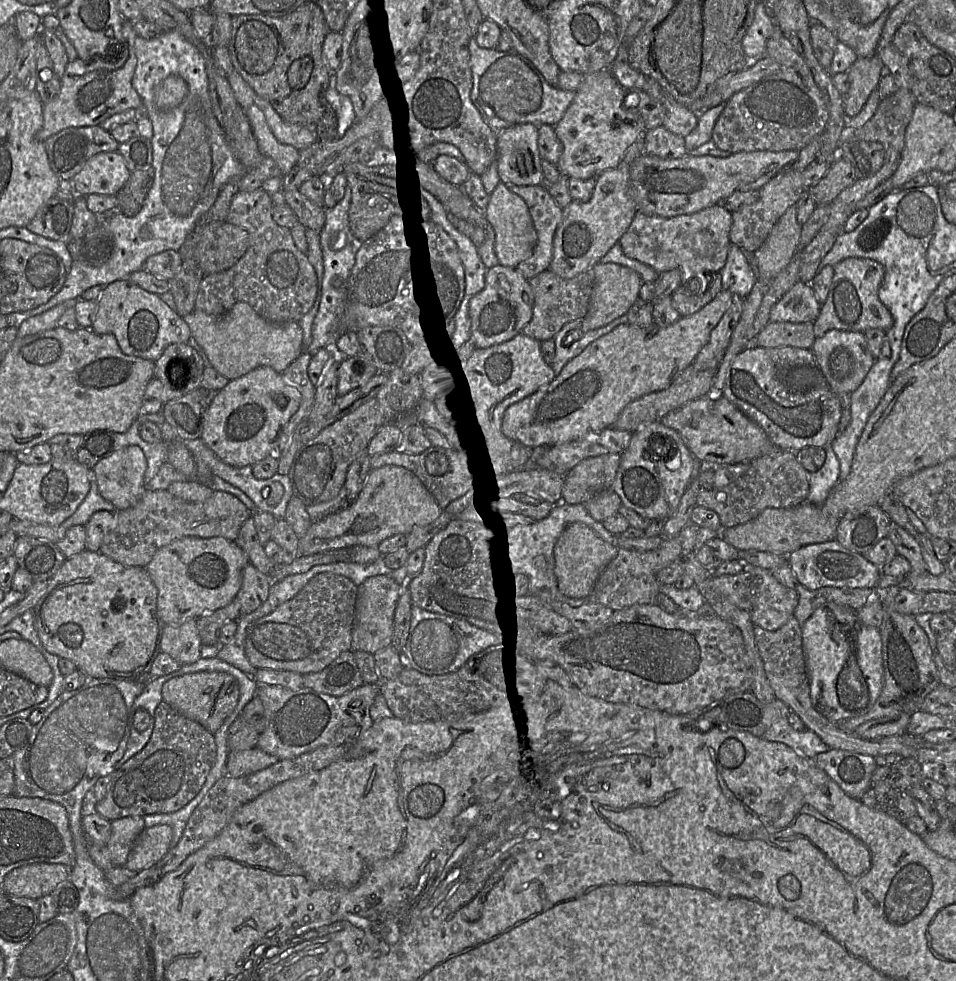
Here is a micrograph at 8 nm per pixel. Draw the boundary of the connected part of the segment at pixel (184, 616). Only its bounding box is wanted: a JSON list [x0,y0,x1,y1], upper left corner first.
[145,537,249,626]

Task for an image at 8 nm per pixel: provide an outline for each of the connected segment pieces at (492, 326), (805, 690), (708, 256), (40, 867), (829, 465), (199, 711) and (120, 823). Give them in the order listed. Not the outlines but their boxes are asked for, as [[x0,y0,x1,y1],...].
[[471,264,534,348],[754,616,922,757],[618,204,732,292],[3,863,70,900],[806,446,840,505],[162,672,239,735],[107,816,145,866]]

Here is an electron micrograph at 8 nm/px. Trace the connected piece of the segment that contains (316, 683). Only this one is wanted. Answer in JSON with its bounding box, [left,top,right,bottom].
[302,650,364,696]

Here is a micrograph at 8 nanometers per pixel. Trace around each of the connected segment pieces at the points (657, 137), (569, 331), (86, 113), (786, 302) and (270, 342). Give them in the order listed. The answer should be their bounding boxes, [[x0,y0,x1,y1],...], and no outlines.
[[643,125,688,159],[551,315,627,376],[36,21,144,142],[770,280,821,322],[183,302,302,380]]

